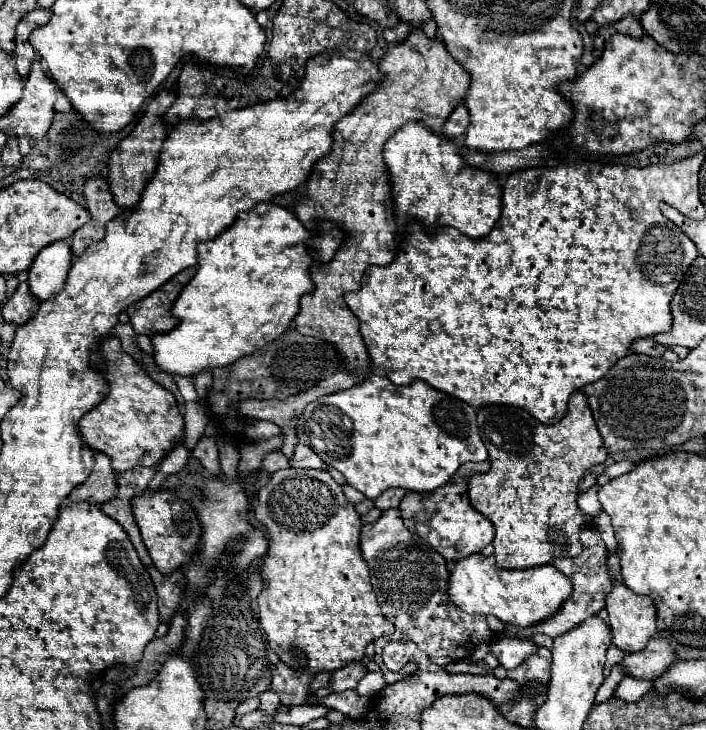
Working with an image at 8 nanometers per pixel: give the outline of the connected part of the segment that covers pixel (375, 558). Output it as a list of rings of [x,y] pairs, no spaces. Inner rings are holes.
[[[384,510],[374,524],[362,528],[360,548],[370,568],[370,578],[382,614],[394,622],[396,630],[388,638],[376,640],[376,656],[392,640],[412,640],[424,650],[432,662],[446,666],[456,660],[468,658],[482,642],[494,642],[496,632],[488,628],[486,618],[480,614],[466,614],[448,598],[448,564],[446,560],[424,540],[412,534],[402,518],[400,510]]]

